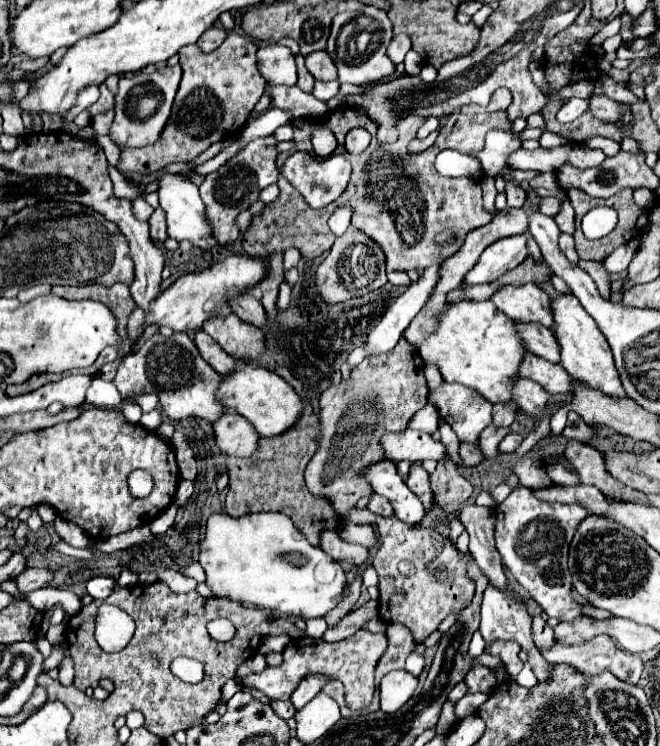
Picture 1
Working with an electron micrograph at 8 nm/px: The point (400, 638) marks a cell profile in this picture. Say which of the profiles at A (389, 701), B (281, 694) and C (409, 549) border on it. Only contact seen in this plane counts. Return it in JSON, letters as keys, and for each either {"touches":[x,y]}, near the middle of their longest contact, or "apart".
{"A":{"touches":[392,670]},"B":{"touches":[380,657]},"C":{"touches":[408,628]}}

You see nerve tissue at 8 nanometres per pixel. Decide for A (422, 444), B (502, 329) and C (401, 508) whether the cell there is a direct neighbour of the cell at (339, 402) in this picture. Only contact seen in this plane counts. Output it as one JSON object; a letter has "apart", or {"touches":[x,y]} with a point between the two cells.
{"A":{"touches":[383,436]},"B":{"touches":[419,354]},"C":{"touches":[368,479]}}

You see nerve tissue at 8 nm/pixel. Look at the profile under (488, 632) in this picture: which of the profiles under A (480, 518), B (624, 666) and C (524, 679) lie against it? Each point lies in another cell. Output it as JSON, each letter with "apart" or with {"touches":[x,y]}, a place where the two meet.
{"A":{"touches":[497,586]},"B":{"touches":[544,657]},"C":{"touches":[533,671]}}

